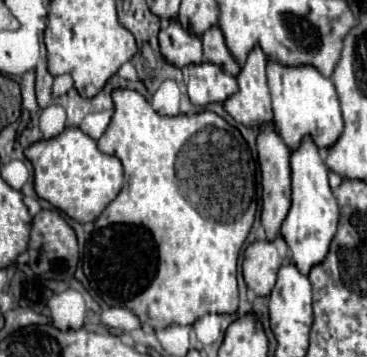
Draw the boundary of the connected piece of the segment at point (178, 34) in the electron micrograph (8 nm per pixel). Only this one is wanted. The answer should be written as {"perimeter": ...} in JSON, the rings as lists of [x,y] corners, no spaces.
{"perimeter":[[[163,20],[159,30],[159,46],[161,54],[175,66],[187,66],[195,64],[195,60],[203,60],[201,38],[185,30],[179,20]]]}

